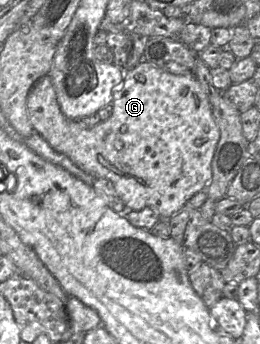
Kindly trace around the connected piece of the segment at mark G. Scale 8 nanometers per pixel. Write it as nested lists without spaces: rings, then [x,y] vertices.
[[[142,60],[134,68],[124,73],[123,82],[114,92],[111,104],[113,109],[107,120],[100,121],[93,128],[82,127],[77,121],[66,118],[61,112],[49,75],[40,78],[33,85],[26,100],[27,113],[33,128],[55,150],[67,155],[74,163],[93,177],[105,177],[109,179],[113,183],[118,196],[128,209],[140,210],[149,206],[160,215],[160,218],[168,220],[172,215],[181,210],[194,194],[205,190],[212,178],[212,157],[214,156],[215,148],[220,139],[220,130],[213,117],[209,99],[194,76],[175,75]]]

